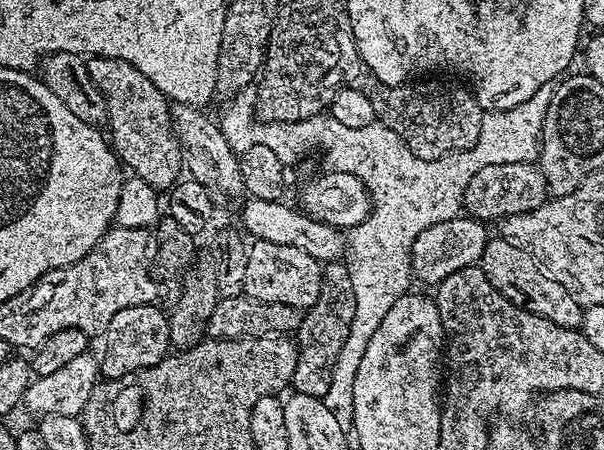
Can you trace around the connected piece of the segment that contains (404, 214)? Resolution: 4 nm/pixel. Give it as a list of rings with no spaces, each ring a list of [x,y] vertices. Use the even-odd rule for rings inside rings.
[[[546,89],[536,91],[532,99],[520,103],[511,109],[490,111],[482,118],[480,139],[470,149],[461,149],[458,153],[450,153],[435,161],[420,159],[408,148],[403,141],[390,130],[387,125],[375,123],[368,127],[344,127],[344,123],[332,119],[328,115],[309,117],[303,121],[267,121],[259,123],[255,120],[254,102],[249,96],[238,95],[220,116],[220,124],[224,139],[234,148],[234,152],[241,155],[250,145],[263,145],[272,150],[283,165],[291,166],[301,153],[309,149],[322,148],[326,152],[327,170],[336,173],[356,175],[360,183],[370,192],[370,213],[356,227],[348,230],[348,252],[345,254],[345,264],[350,266],[352,291],[356,291],[356,317],[352,319],[352,331],[348,331],[348,339],[344,339],[344,347],[340,347],[340,355],[332,371],[332,383],[328,387],[328,395],[324,398],[328,411],[336,415],[336,423],[350,431],[354,428],[354,396],[352,387],[356,383],[356,370],[360,367],[360,359],[364,359],[364,347],[368,347],[368,339],[376,327],[380,327],[380,319],[388,315],[392,303],[400,299],[411,288],[412,270],[410,267],[410,252],[412,243],[416,243],[416,235],[436,223],[444,223],[448,219],[459,216],[463,212],[462,200],[464,187],[472,180],[472,175],[484,167],[492,167],[492,163],[520,163],[521,161],[537,162],[538,151],[542,139],[542,128],[538,121],[544,123],[544,115],[548,111],[550,93]]]

